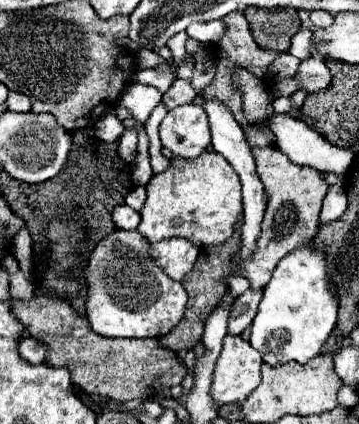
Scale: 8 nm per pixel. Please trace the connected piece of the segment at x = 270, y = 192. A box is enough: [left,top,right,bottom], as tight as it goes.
[242,145,328,289]

